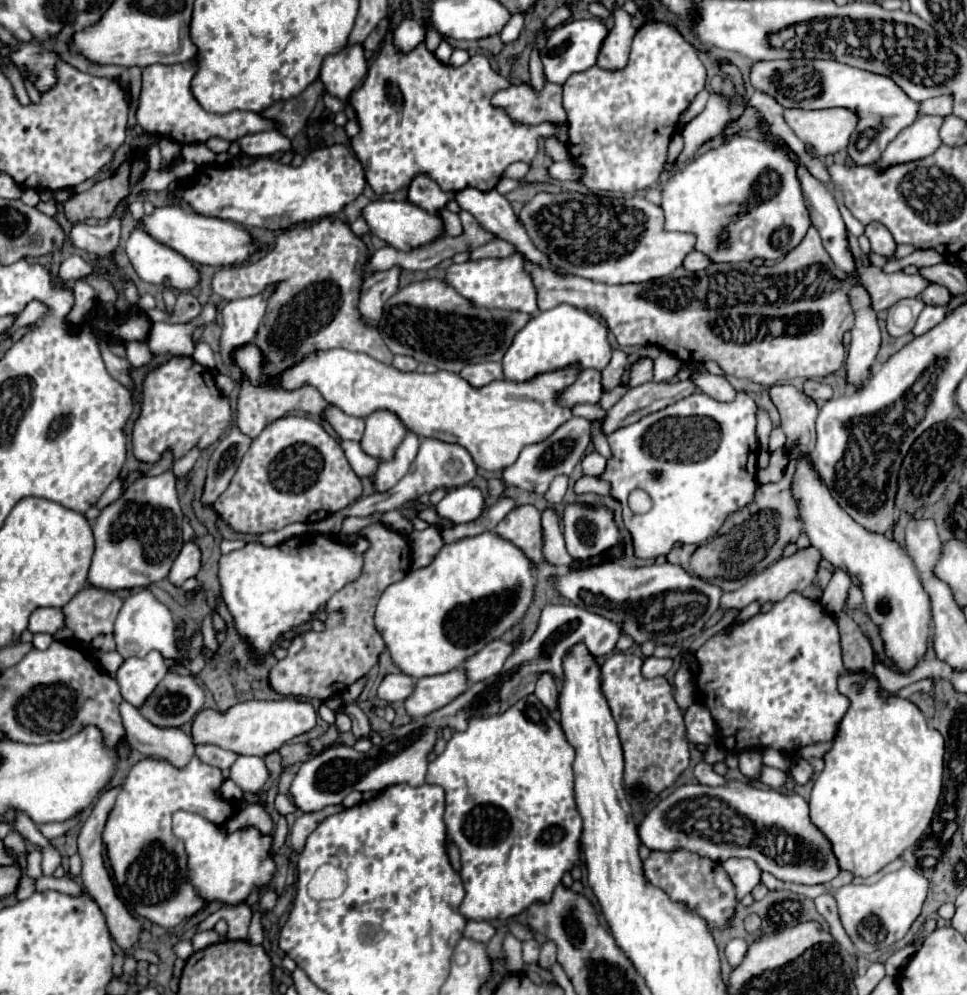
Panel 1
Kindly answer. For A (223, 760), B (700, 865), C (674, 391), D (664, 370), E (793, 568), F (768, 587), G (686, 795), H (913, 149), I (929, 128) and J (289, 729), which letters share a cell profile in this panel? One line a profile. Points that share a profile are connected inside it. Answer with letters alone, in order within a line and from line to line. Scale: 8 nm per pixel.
A
B
C
D
E F
G
H I
J

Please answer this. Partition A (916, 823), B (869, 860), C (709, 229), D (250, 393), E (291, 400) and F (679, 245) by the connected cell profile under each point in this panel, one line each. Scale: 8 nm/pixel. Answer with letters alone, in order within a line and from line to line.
A B
C
D E
F

